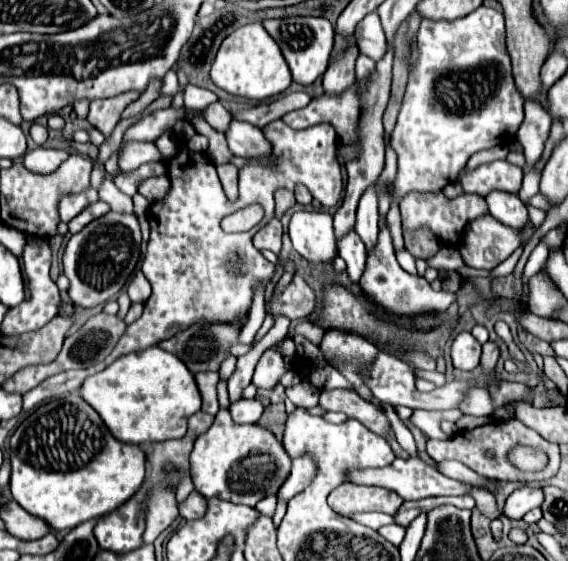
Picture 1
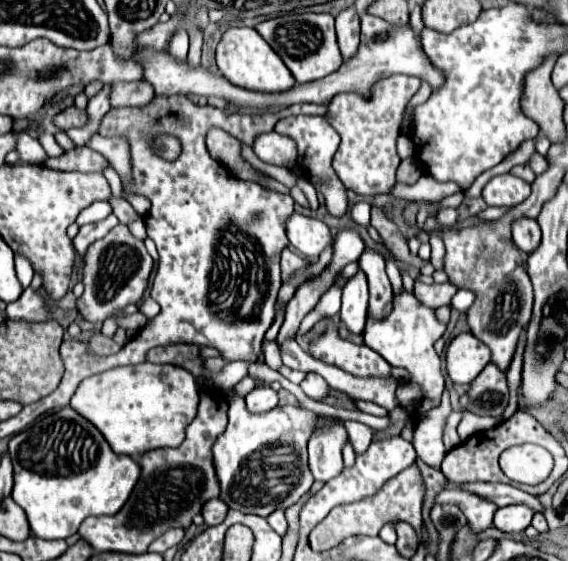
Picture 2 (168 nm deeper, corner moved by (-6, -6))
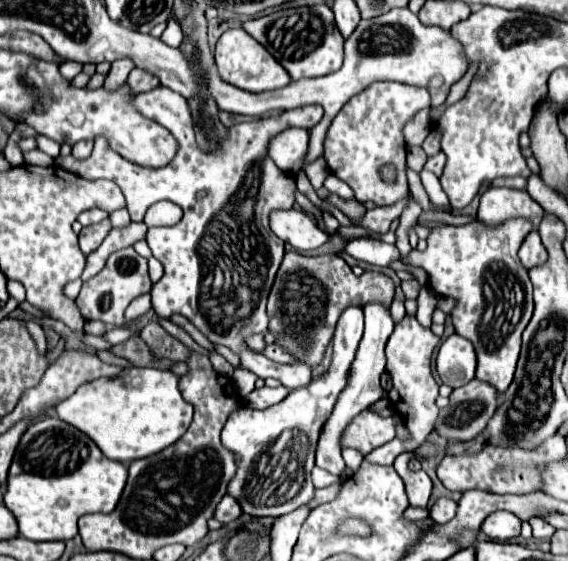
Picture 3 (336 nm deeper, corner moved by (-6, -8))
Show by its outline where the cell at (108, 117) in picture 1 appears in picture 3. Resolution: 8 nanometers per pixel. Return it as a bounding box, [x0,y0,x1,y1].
[126,67,158,95]

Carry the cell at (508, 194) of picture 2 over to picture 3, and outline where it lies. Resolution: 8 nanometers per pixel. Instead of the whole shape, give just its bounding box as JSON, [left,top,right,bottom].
[478,187,544,227]

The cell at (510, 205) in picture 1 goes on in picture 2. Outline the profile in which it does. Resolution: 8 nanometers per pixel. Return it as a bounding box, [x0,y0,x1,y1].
[512,219,540,255]

